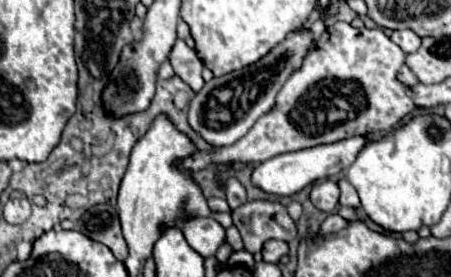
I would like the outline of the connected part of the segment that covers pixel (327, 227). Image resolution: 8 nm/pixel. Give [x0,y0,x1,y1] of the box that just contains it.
[318,213,346,235]

